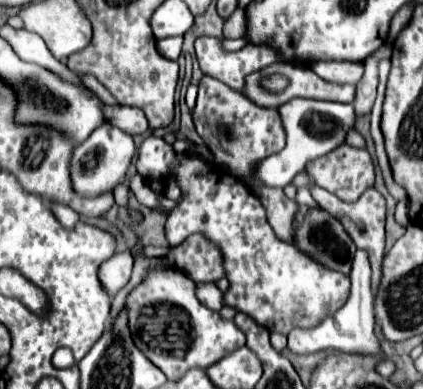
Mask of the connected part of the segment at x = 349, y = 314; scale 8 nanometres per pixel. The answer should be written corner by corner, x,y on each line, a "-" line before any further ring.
357,251
351,269
351,295
347,303
335,311
331,317
325,317
317,327
309,329
293,329
289,333
289,349
293,353
315,353
327,349
339,349
345,353
363,353
363,355
381,355
379,341
373,333
375,327
375,313
373,313
373,295
371,295
371,267
367,259
367,251

